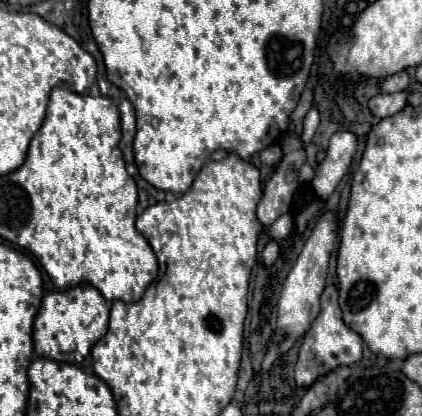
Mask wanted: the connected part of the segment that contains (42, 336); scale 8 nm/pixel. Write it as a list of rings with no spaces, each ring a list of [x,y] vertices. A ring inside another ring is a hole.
[[[82,284],[64,292],[46,294],[34,320],[34,352],[54,362],[80,364],[90,354],[92,346],[108,330],[108,314],[110,308],[104,296],[100,296],[100,290],[92,288],[92,284]]]

